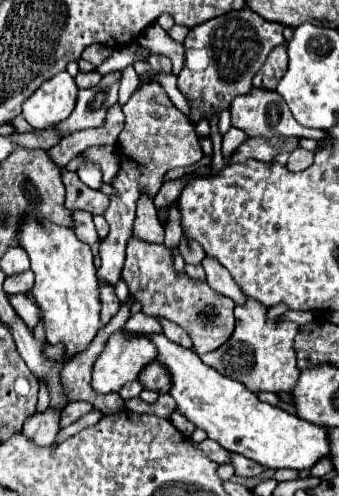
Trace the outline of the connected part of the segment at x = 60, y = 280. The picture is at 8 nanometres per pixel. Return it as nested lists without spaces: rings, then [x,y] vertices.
[[[32,219],[22,225],[18,239],[36,275],[32,295],[42,311],[46,343],[64,345],[72,359],[82,353],[82,349],[88,349],[100,329],[100,285],[92,263],[92,251],[74,231],[52,223],[34,223]]]

